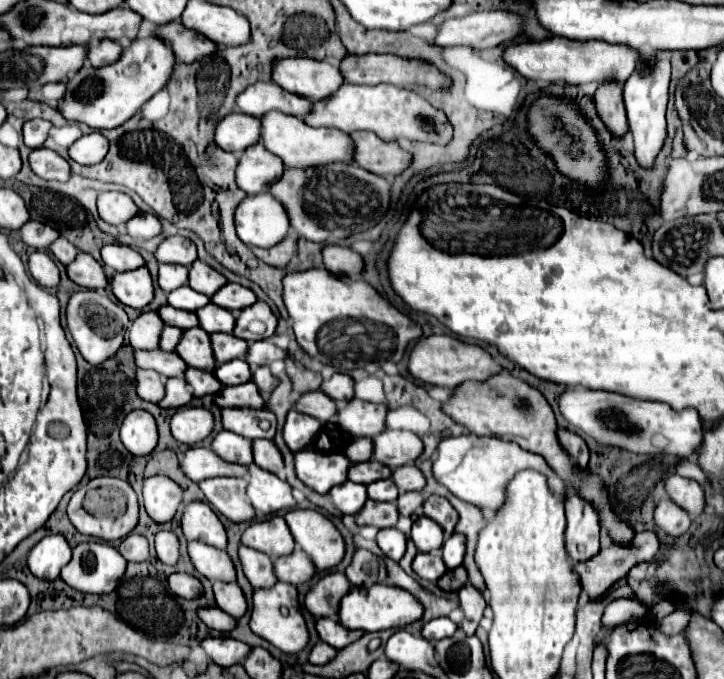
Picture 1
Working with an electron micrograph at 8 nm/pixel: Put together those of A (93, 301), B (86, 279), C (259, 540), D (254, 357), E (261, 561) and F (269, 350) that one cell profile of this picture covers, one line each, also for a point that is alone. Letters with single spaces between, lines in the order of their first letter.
A
B
C
D F
E

